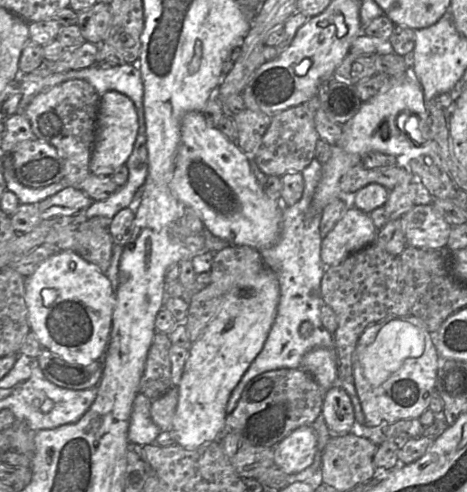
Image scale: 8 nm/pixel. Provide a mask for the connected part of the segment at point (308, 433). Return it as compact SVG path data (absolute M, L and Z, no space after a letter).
M301 426L274 447L275 465L287 475L309 467L317 452L317 438L313 427Z

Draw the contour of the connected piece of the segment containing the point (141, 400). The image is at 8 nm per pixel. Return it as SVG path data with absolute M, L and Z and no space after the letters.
M141 392L135 397L128 428L128 440L141 446L154 444L161 432L150 415L152 400Z

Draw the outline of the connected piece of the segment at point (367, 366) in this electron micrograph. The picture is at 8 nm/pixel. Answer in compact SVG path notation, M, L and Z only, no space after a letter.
M411 314L406 317L389 316L367 326L352 356L352 382L365 416L365 425L374 427L419 418L436 393L436 376L441 359L433 333Z

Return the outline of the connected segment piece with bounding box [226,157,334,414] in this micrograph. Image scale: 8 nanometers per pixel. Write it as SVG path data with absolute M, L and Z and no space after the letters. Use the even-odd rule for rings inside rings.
M315 157L301 171L304 179L304 191L301 199L292 206L282 206L282 229L278 242L262 251L265 267L277 277L280 286L280 299L273 325L260 353L253 360L233 389L226 406L226 413L231 413L247 383L254 377L281 368L298 369L303 356L315 348L334 349L333 334L321 322L321 280L326 270L321 260L322 235L320 232L321 212L313 208L313 197L322 176L322 165ZM303 322L312 324L312 332L303 337L299 327Z

